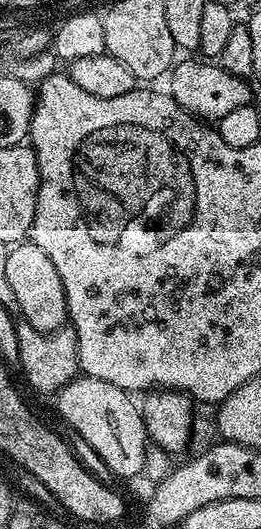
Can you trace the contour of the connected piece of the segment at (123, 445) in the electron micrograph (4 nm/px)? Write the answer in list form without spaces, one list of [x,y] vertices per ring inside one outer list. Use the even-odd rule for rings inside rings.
[[[79,375],[56,394],[58,412],[66,424],[118,476],[143,475],[148,455],[148,437],[139,401],[120,386],[95,376]]]

